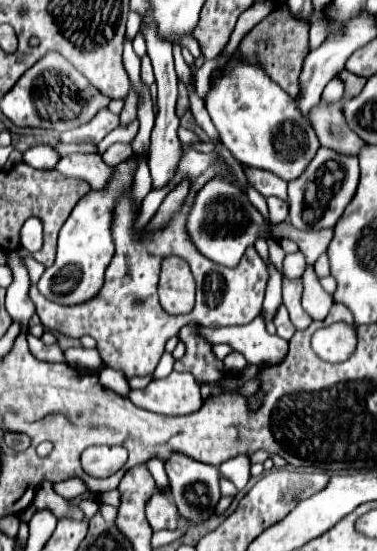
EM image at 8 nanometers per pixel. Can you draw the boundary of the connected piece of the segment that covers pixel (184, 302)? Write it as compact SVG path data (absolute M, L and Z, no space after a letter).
M167 256L161 262L161 292L159 302L167 314L185 314L195 304L195 280L189 264L183 258Z

